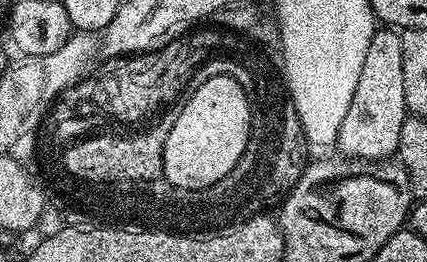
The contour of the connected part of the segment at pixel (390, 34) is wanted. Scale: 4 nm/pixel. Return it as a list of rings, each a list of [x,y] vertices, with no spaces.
[[[377,29],[369,41],[353,101],[349,101],[349,113],[341,121],[338,150],[343,150],[340,152],[344,156],[364,161],[390,160],[399,150],[401,125],[408,117],[403,36],[395,29]]]

